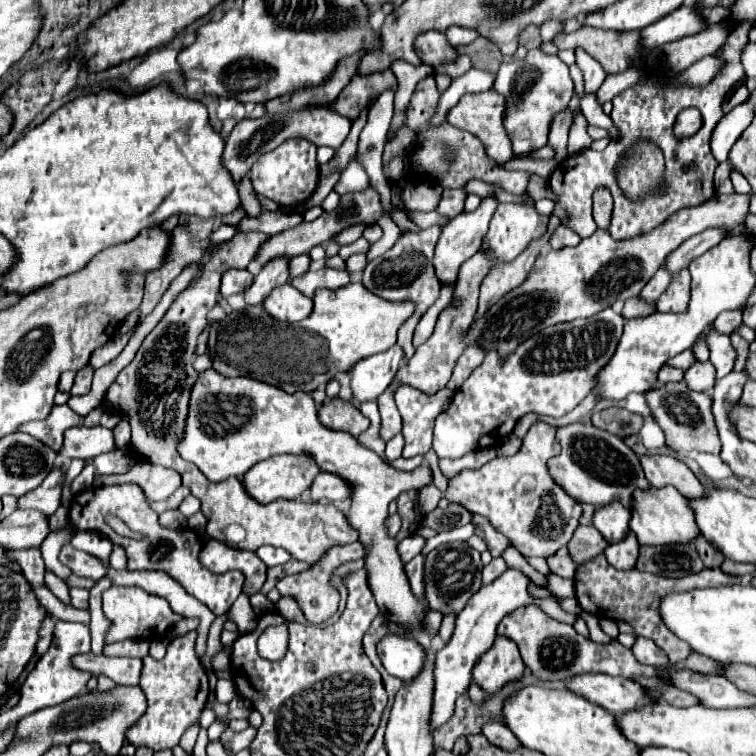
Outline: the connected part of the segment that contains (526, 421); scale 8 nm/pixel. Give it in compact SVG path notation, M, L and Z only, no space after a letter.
M531 414L531 416L523 416L523 420L519 420L519 424L515 426L515 436L525 436L527 432L529 432L529 428L531 428L531 424L533 422L537 422L539 420L539 416L537 414Z

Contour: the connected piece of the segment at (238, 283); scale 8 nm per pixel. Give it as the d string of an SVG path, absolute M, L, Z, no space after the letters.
M231 268L223 274L221 278L221 296L229 298L231 294L239 294L245 292L249 286L253 284L253 274L249 270L239 270L239 268Z

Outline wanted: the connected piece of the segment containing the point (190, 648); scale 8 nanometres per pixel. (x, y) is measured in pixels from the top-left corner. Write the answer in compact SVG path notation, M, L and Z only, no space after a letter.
M187 632L185 636L173 638L167 646L167 654L163 660L153 660L151 656L143 658L143 668L140 677L140 687L149 700L147 712L125 732L125 740L135 748L145 746L153 752L167 750L179 744L181 734L199 720L207 694L209 682L207 674L195 654L195 638L197 632Z

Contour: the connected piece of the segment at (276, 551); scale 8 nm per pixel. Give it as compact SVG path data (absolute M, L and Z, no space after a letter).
M261 546L257 550L257 556L271 568L271 566L279 566L291 560L291 556L283 550L283 548L275 548L275 546Z

